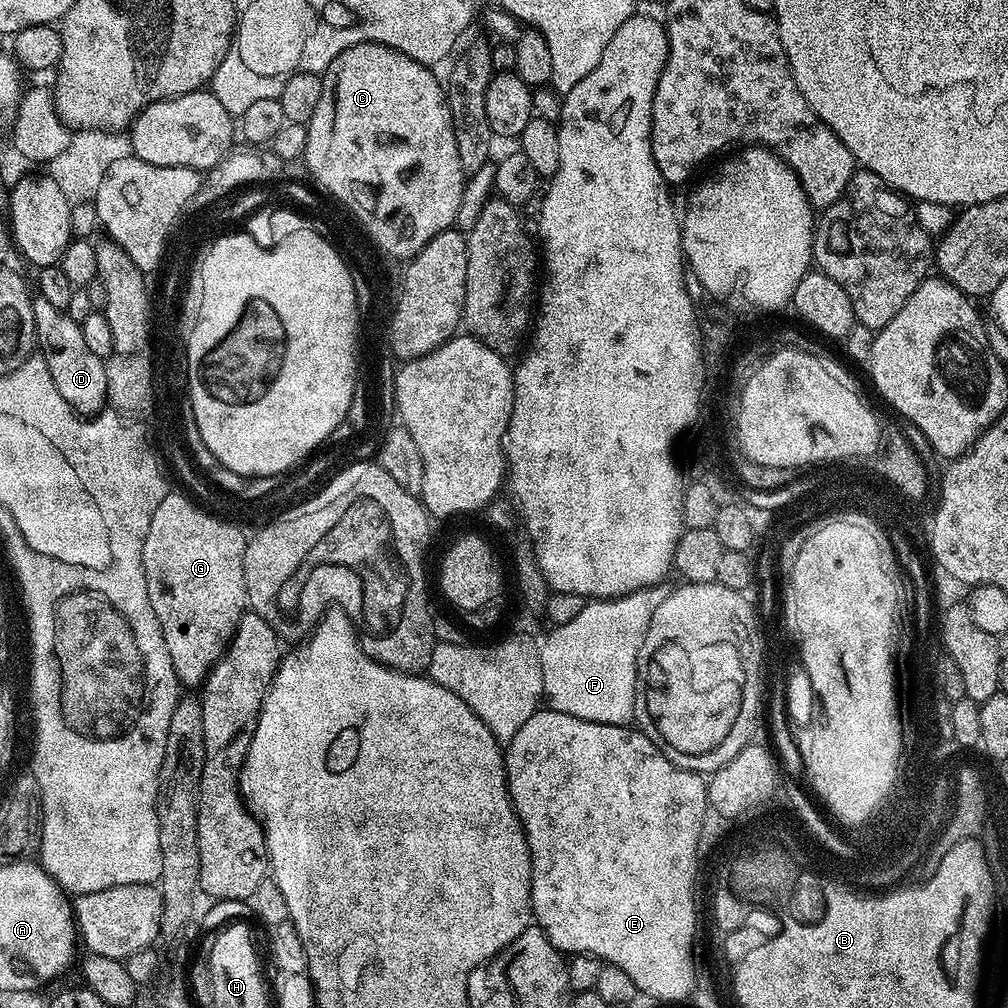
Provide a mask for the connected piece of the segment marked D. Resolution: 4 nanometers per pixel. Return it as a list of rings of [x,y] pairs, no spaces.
[[[33,295],[32,309],[36,323],[36,344],[39,355],[44,357],[50,370],[50,378],[54,378],[54,386],[58,386],[58,394],[66,398],[66,402],[81,417],[92,418],[105,411],[108,401],[106,380],[107,366],[105,361],[86,346],[86,338],[82,338],[80,322],[70,318],[65,309],[50,306],[46,298]]]

